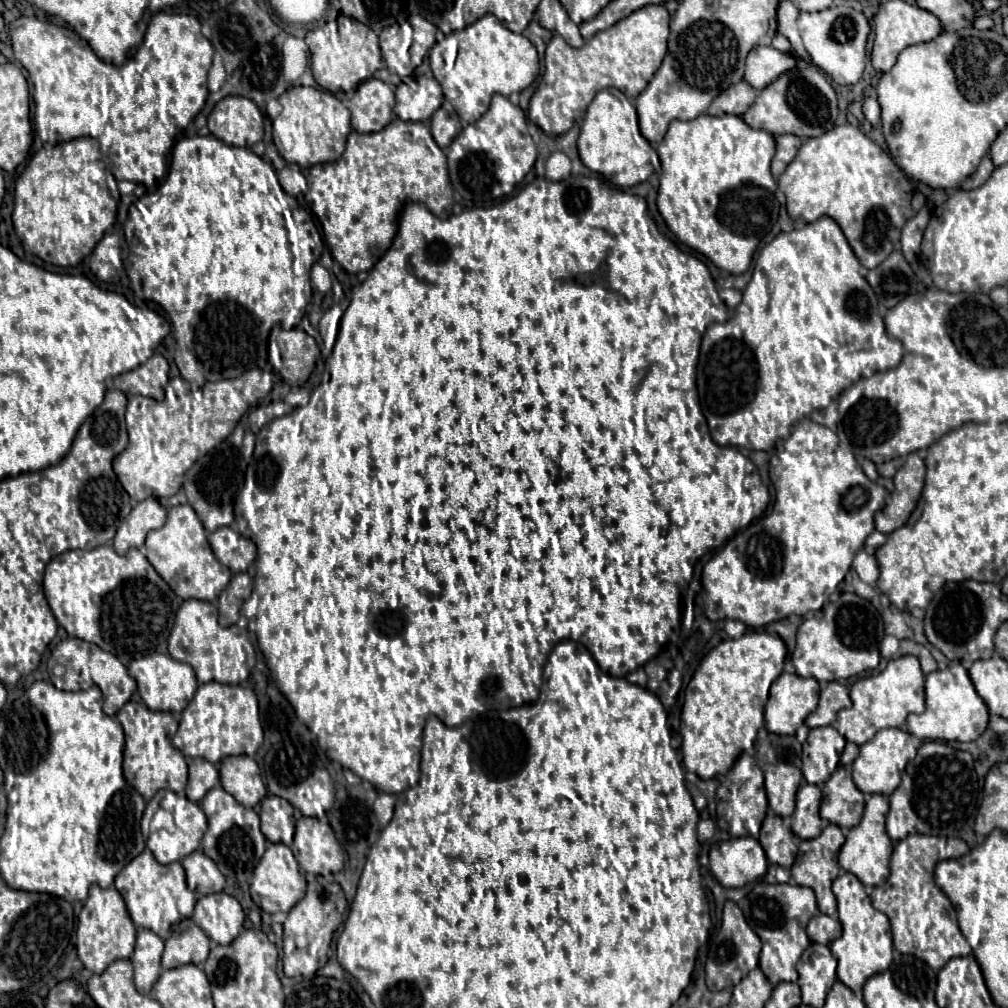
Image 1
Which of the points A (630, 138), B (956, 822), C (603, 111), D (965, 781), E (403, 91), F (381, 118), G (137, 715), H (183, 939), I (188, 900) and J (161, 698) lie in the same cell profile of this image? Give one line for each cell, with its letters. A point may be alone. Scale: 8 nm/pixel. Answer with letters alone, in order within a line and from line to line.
A C
B D
E
F
G
H
I
J

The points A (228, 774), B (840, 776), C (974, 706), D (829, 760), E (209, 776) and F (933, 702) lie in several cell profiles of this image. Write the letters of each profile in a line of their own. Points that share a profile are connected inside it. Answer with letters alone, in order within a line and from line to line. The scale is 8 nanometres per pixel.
A
B
C F
D
E

